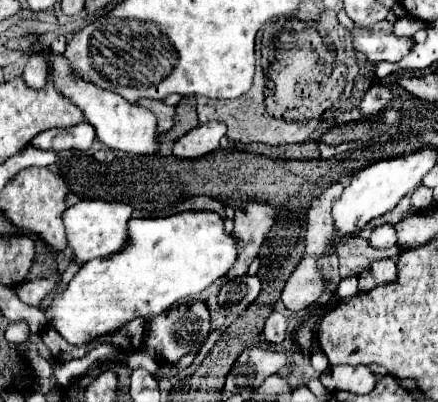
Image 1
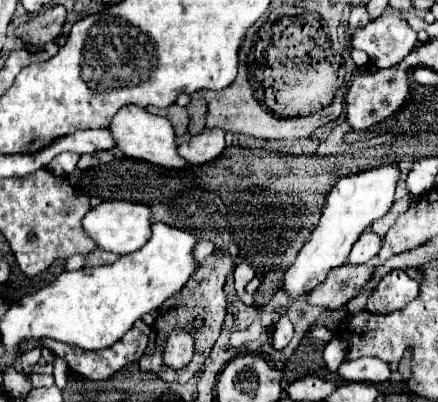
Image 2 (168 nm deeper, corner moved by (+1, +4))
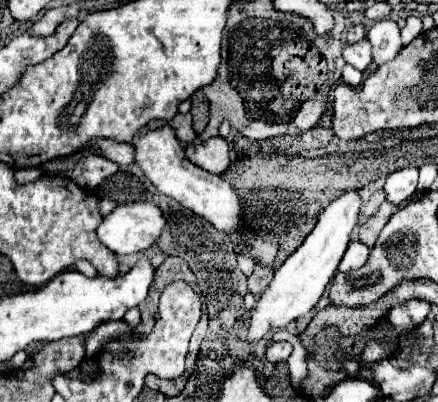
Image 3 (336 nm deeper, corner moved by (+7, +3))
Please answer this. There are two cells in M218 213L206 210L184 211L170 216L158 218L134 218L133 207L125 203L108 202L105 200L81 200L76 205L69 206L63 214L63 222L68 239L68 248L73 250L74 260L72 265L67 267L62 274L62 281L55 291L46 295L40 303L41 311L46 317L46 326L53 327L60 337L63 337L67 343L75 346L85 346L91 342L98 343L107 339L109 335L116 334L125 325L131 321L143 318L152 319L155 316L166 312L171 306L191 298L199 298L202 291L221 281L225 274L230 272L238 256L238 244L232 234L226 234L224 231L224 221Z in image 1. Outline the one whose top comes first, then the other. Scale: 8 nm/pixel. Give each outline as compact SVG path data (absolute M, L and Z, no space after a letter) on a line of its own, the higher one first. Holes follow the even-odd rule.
M81 200L69 206L63 214L63 222L68 239L68 248L73 250L74 260L62 274L62 281L55 291L46 295L40 303L41 311L47 311L53 299L65 291L67 284L87 261L95 258L111 257L120 253L129 242L128 224L133 218L133 207L125 203L108 202L105 200Z
M206 210L151 219L133 217L128 224L127 246L111 257L95 258L83 264L65 291L56 296L44 312L46 326L53 327L70 345L85 346L107 339L135 319L149 320L182 301L199 298L202 291L223 280L237 260L238 244L232 234L225 233L221 218L218 213Z

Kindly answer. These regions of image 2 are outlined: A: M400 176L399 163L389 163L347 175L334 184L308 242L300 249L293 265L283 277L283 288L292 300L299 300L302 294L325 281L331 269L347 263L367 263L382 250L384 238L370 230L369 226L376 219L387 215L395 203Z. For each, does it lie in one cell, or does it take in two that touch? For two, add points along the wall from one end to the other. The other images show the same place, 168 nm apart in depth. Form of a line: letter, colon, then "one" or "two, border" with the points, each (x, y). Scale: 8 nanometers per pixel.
A: two, border (368, 229), (353, 243), (347, 256), (348, 262)

